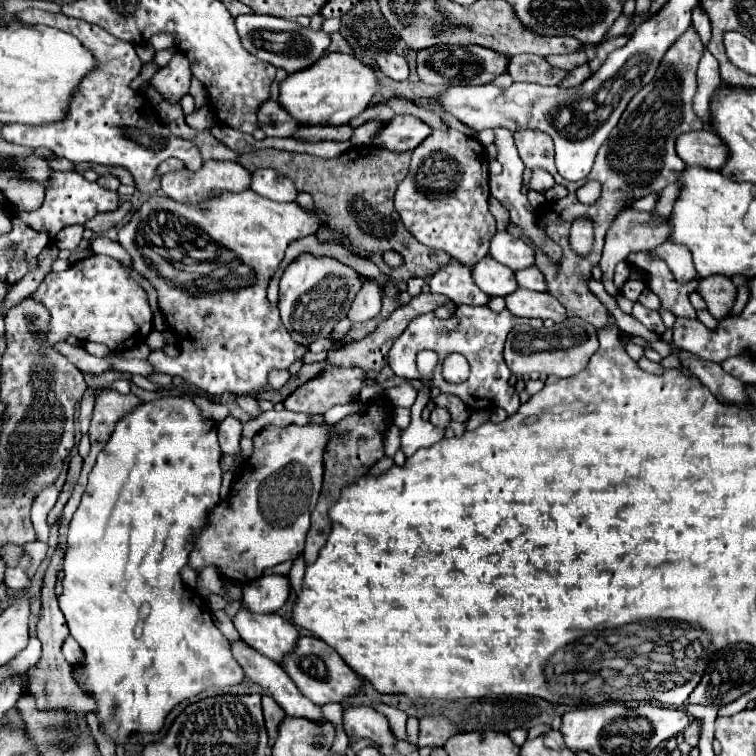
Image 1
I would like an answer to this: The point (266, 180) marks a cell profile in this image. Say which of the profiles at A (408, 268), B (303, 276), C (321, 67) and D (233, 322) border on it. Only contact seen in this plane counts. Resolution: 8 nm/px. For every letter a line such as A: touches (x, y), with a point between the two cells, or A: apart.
A: touches (279, 173)
B: apart
C: apart
D: touches (269, 198)

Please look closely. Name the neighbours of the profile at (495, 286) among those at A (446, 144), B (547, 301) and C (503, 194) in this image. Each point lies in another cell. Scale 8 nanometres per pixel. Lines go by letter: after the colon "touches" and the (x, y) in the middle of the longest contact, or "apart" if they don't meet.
A: touches (479, 260)
B: touches (511, 292)
C: apart

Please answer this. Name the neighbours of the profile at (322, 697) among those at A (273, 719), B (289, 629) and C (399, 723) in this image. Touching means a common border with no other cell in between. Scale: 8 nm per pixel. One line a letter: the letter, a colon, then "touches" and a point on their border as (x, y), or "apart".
A: apart
B: touches (290, 651)
C: apart

